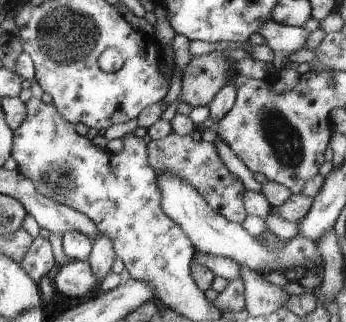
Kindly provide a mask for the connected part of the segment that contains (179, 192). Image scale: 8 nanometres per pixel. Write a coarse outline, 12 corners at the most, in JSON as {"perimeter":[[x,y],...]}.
{"perimeter":[[169,171],[155,172],[162,211],[199,252],[262,275],[322,263],[297,235],[269,250]]}

